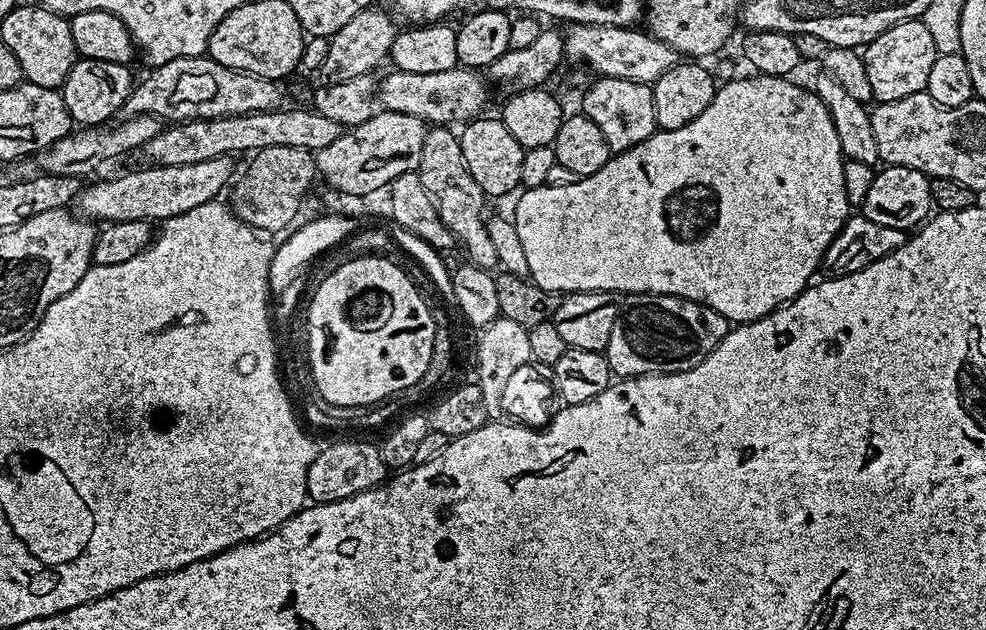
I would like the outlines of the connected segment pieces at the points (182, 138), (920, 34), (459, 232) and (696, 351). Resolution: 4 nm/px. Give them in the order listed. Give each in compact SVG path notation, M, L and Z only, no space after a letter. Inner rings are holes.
M281 106L269 112L251 112L241 116L223 116L213 120L186 120L161 127L150 142L138 150L148 166L186 166L190 162L204 162L206 158L235 155L236 152L255 154L266 146L302 146L315 154L346 131L338 122L326 118L315 107Z
M923 19L903 20L894 26L890 26L882 34L878 34L863 49L866 75L870 78L870 90L872 100L885 104L886 102L898 102L898 98L910 98L910 94L918 94L925 91L930 68L933 66L938 53L934 50L934 42L926 31Z
M432 126L425 131L418 171L426 194L430 194L434 202L438 218L456 237L459 247L464 247L468 255L465 257L479 268L495 269L498 261L494 254L494 242L490 242L484 212L486 197L482 186L478 186L478 182L470 178L470 170L466 170L466 158L462 158L459 135L451 127Z
M637 292L627 297L628 301L620 304L620 313L614 322L614 330L610 330L610 342L603 353L608 357L608 365L613 377L645 376L651 372L681 372L694 370L713 350L726 338L730 322L718 314L718 310L710 310L710 306L690 302L686 298L678 298L670 294L650 294Z

